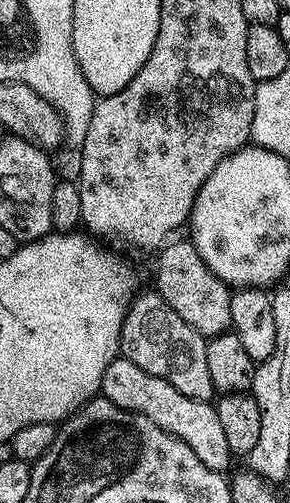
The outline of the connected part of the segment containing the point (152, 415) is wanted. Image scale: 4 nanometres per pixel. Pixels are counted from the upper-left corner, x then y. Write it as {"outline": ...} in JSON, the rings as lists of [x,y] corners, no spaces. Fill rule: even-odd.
{"outline":[[[121,357],[113,359],[108,369],[104,369],[100,395],[101,398],[120,405],[120,409],[135,411],[148,417],[148,421],[156,421],[160,429],[184,441],[184,445],[188,445],[188,449],[192,449],[192,453],[196,453],[196,457],[200,457],[200,461],[208,465],[208,469],[223,473],[231,470],[232,456],[220,426],[217,406],[213,402],[205,403],[192,397],[184,397],[184,393],[180,393],[180,389],[172,389],[168,381],[144,373],[140,365],[132,365],[132,361]]]}

